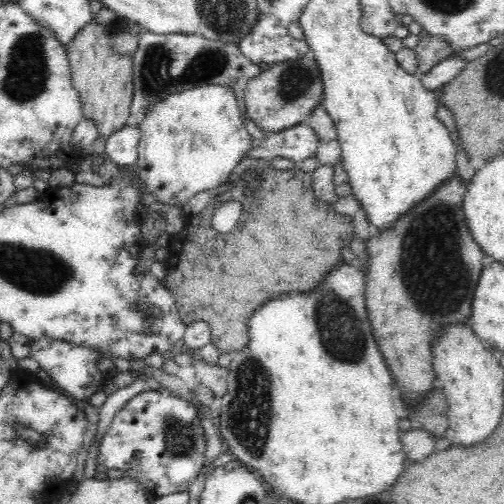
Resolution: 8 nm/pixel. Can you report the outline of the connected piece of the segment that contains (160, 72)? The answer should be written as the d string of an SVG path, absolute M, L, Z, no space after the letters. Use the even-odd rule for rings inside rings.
M142 31L133 52L132 104L129 122L138 127L154 104L167 100L171 94L209 85L229 85L238 79L243 83L259 76L260 66L244 56L237 44L206 40L197 34L154 34Z

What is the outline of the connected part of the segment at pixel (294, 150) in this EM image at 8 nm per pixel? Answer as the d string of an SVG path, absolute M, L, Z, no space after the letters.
M302 123L282 132L272 133L258 143L257 147L246 152L246 157L266 161L273 158L288 158L300 165L304 159L315 156L319 139L310 125Z

